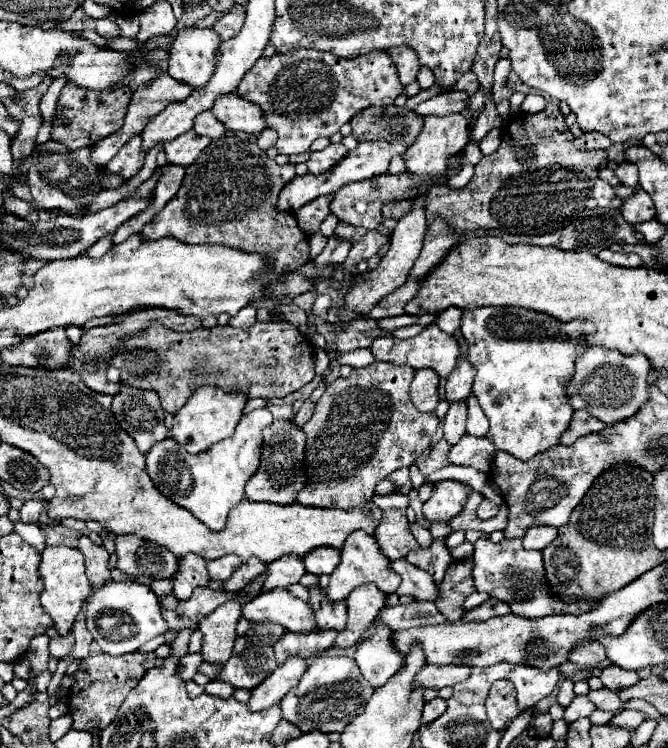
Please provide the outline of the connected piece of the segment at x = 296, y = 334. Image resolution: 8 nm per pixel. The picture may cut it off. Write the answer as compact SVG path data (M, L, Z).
M150 321L148 329L120 341L122 349L116 351L110 365L120 369L124 383L154 389L168 413L176 413L200 385L244 391L250 399L272 399L294 393L316 377L312 343L290 323L258 321L248 331L234 329L232 325L216 325L212 329L198 327L190 333L178 333L164 327L160 321Z

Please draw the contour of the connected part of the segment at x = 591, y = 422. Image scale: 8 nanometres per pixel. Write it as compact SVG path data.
M586 409L574 411L568 429L560 437L560 445L572 445L578 437L584 437L584 435L590 435L590 433L600 433L604 429L606 429L606 425L600 423L598 419L594 419L592 415L588 415Z

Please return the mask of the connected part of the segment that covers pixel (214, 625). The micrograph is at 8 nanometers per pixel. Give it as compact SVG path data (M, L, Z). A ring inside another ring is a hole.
M230 599L222 603L216 611L200 621L200 631L204 635L202 655L210 663L226 663L236 641L236 623L240 619L244 601Z

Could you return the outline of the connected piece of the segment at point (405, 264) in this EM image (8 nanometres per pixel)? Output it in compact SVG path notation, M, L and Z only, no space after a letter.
M422 199L414 205L414 211L408 213L406 217L402 217L390 237L390 247L388 247L388 253L386 257L382 257L382 261L378 263L378 267L366 275L356 275L350 291L346 293L346 307L342 309L340 313L340 321L350 321L350 319L356 319L360 315L366 315L380 299L384 299L388 293L392 293L394 289L398 289L400 285L404 285L404 281L408 279L410 275L410 269L416 261L416 257L420 255L420 249L422 249L422 241L424 241L424 235L426 235L426 217L424 217L424 203Z

